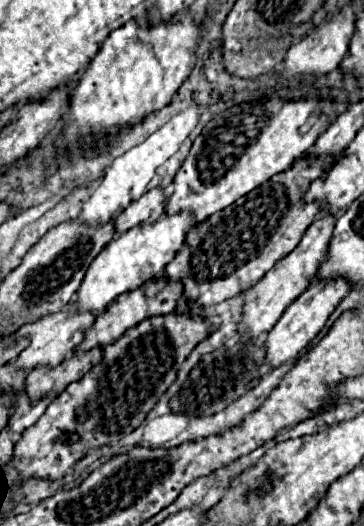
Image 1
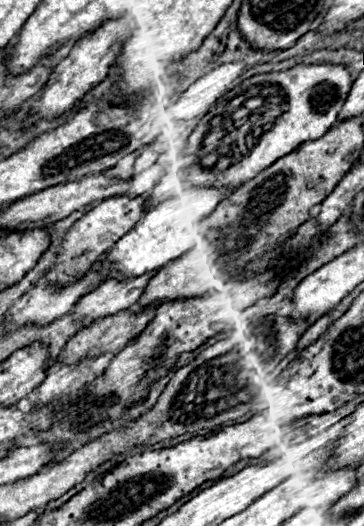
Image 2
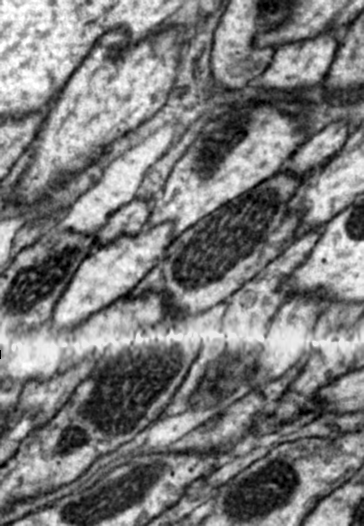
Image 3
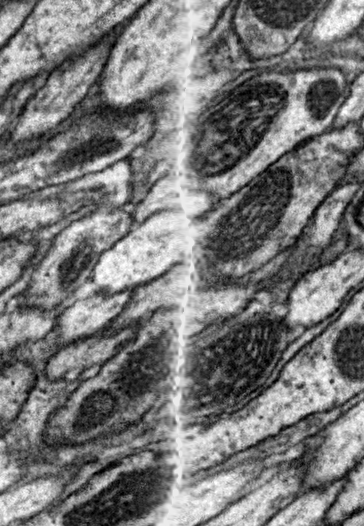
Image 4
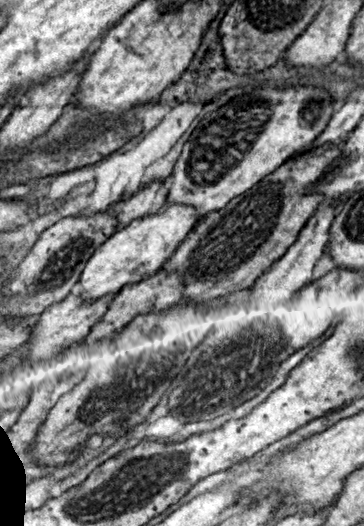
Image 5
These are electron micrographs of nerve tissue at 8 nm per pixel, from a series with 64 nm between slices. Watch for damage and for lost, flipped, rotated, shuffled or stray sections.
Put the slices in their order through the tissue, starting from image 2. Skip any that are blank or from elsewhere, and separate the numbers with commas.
2, 4, 5, 1, 3

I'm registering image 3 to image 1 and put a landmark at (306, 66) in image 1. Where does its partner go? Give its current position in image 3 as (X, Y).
(299, 66)

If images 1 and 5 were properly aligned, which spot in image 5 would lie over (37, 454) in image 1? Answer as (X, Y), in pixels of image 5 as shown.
(44, 452)

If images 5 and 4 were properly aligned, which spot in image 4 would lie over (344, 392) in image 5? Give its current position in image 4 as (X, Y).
(338, 386)

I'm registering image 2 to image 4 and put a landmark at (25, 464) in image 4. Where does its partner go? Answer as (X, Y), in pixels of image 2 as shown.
(28, 461)

